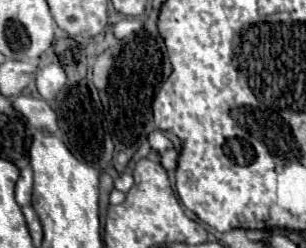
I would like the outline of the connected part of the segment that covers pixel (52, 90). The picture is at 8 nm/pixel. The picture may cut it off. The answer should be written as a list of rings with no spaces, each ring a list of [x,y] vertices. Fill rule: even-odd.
[[[47,64],[37,70],[37,92],[45,100],[53,100],[57,92],[65,86],[65,82],[67,82],[67,76],[61,64]]]

